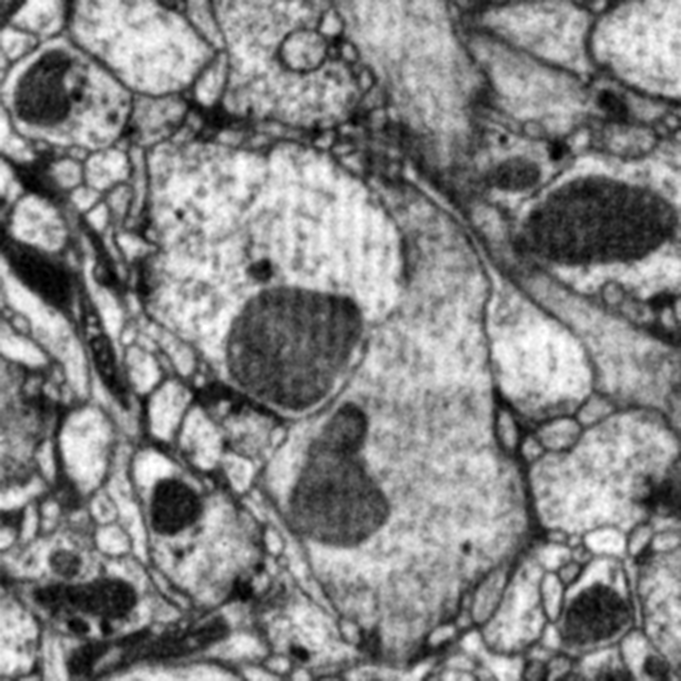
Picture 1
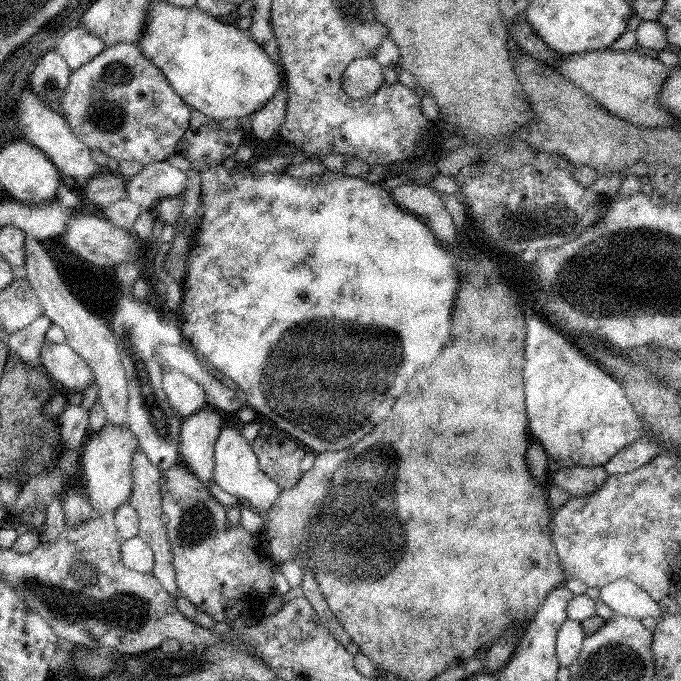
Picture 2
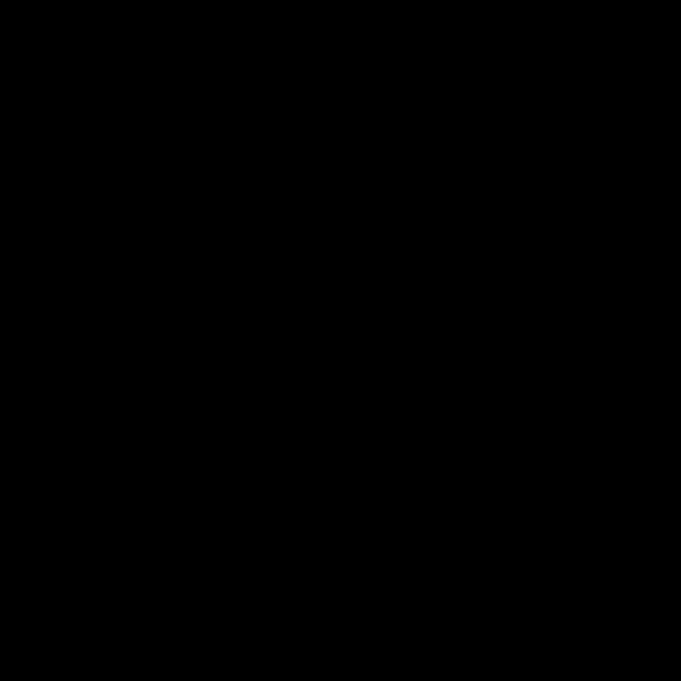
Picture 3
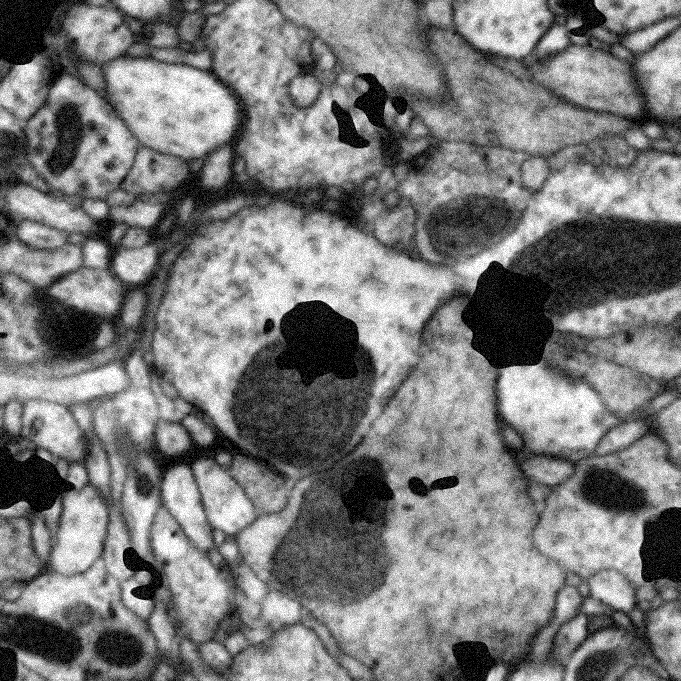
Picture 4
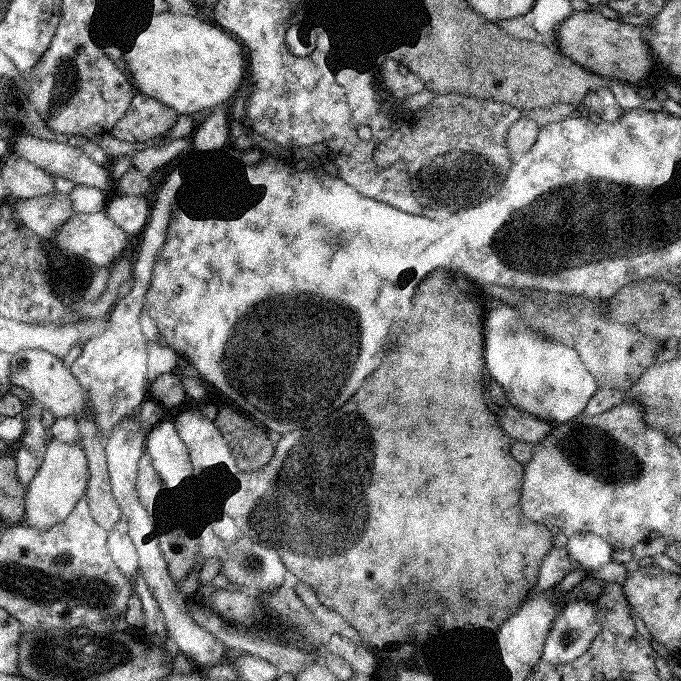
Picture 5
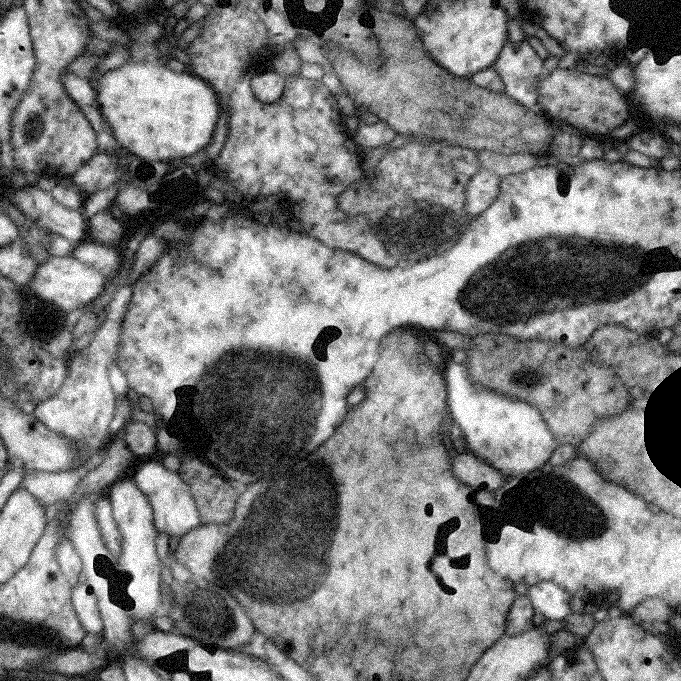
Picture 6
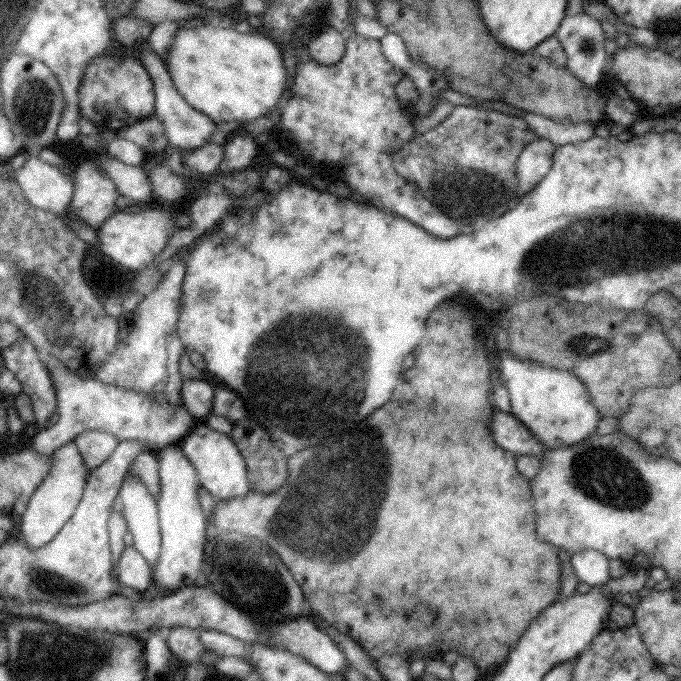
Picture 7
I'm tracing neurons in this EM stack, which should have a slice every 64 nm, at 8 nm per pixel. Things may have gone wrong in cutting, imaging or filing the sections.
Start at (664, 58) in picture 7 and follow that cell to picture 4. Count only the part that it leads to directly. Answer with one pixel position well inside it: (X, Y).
(593, 79)

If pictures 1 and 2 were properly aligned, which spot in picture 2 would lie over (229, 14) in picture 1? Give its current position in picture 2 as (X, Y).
(291, 39)

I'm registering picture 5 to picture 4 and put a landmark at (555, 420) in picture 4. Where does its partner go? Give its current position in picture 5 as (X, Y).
(543, 380)

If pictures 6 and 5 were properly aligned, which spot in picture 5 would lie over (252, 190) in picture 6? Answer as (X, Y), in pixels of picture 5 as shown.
(284, 142)

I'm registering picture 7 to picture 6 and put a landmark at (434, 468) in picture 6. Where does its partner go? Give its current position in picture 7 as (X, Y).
(484, 435)

